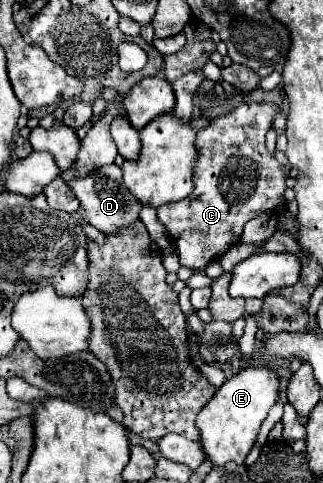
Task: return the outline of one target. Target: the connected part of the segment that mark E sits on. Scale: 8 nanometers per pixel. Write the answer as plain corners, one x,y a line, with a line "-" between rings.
267,367
241,369
235,377
225,381
221,389
217,389
213,399
197,415
199,443
203,447
205,459
209,459
213,467
223,467
229,461
241,465
245,461
245,457
255,445
255,437
263,419
267,417
269,409
277,403
277,391
277,373

